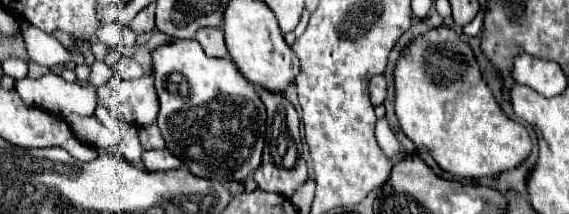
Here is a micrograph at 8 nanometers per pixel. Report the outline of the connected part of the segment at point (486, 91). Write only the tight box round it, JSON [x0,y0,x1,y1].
[394,26,532,178]

